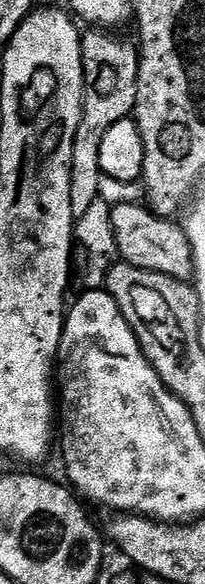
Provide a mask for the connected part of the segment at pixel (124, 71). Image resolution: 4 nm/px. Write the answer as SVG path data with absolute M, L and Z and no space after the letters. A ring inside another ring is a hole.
M91 29L82 36L83 40L83 116L77 125L77 133L73 137L73 157L71 158L71 188L69 201L73 205L76 219L85 215L92 205L101 196L99 187L105 178L101 169L101 137L117 121L128 118L135 110L137 101L137 81L139 80L139 48L134 42L126 43L118 39L115 33L107 29Z

